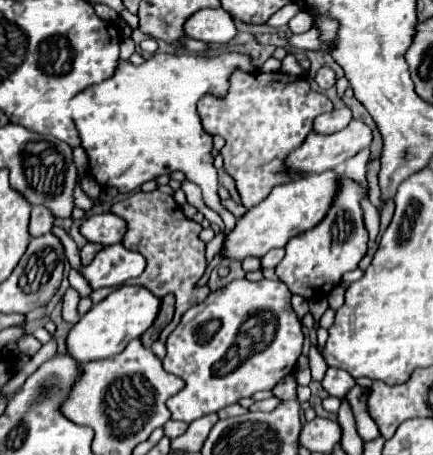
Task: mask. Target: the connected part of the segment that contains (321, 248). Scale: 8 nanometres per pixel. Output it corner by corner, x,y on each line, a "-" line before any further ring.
347,175
339,177
339,187
335,193
335,199
327,211
327,215
323,217
323,221
319,225
315,225
313,229
293,237
287,245
285,245
285,257
283,261
275,267
277,277
289,287
291,293
299,293
301,297
313,297
317,293
329,293
333,287
337,287
337,283
341,281
341,275
345,271
353,271
357,267
357,263
361,261
361,257
367,253
367,231
363,227
363,209
361,209
361,201
369,195
367,187
363,187
359,181
349,179

